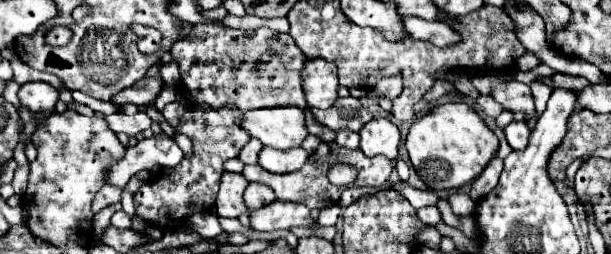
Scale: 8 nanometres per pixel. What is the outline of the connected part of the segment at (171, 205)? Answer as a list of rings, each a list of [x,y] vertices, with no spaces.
[[[209,106],[189,108],[183,114],[177,132],[187,134],[193,140],[193,156],[185,158],[175,168],[161,170],[157,178],[145,182],[133,196],[137,214],[151,224],[155,224],[155,218],[159,216],[163,216],[165,220],[183,220],[195,212],[201,212],[203,208],[211,208],[219,190],[223,162],[227,158],[235,158],[241,146],[249,142],[249,134],[241,130],[241,112],[233,106],[225,106],[219,110],[211,110]]]

